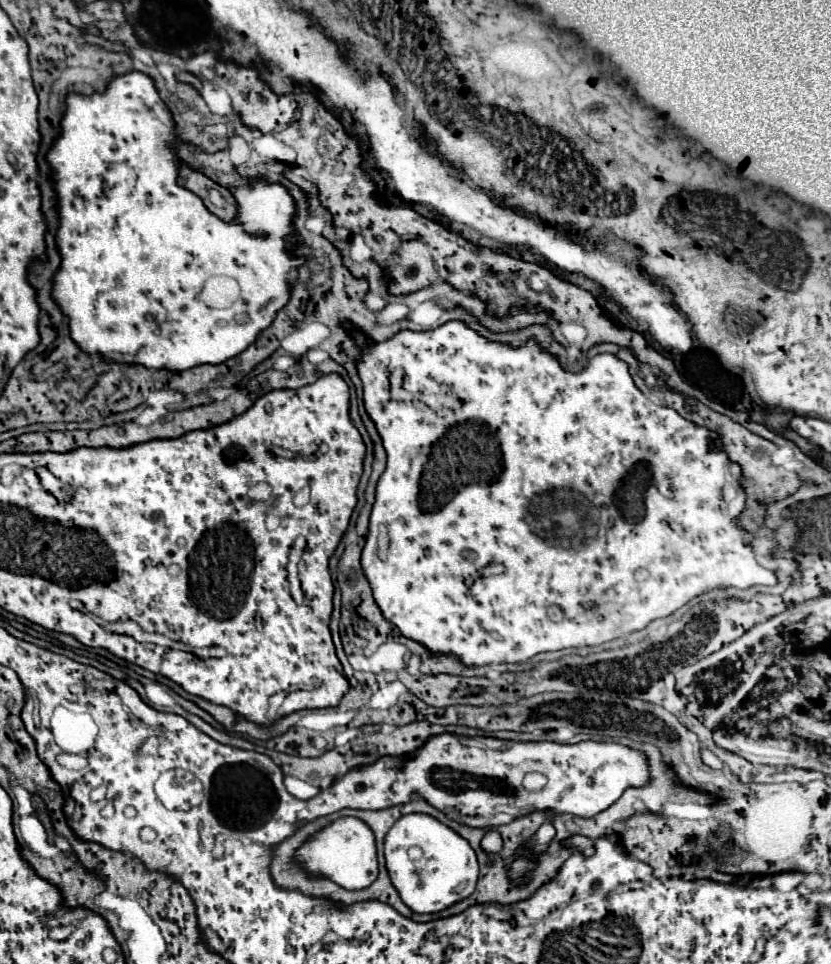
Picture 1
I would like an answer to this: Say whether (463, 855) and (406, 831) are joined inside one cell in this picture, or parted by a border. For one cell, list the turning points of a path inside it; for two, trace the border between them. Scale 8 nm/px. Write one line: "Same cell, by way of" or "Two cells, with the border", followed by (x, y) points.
Same cell, by way of (434, 838)

